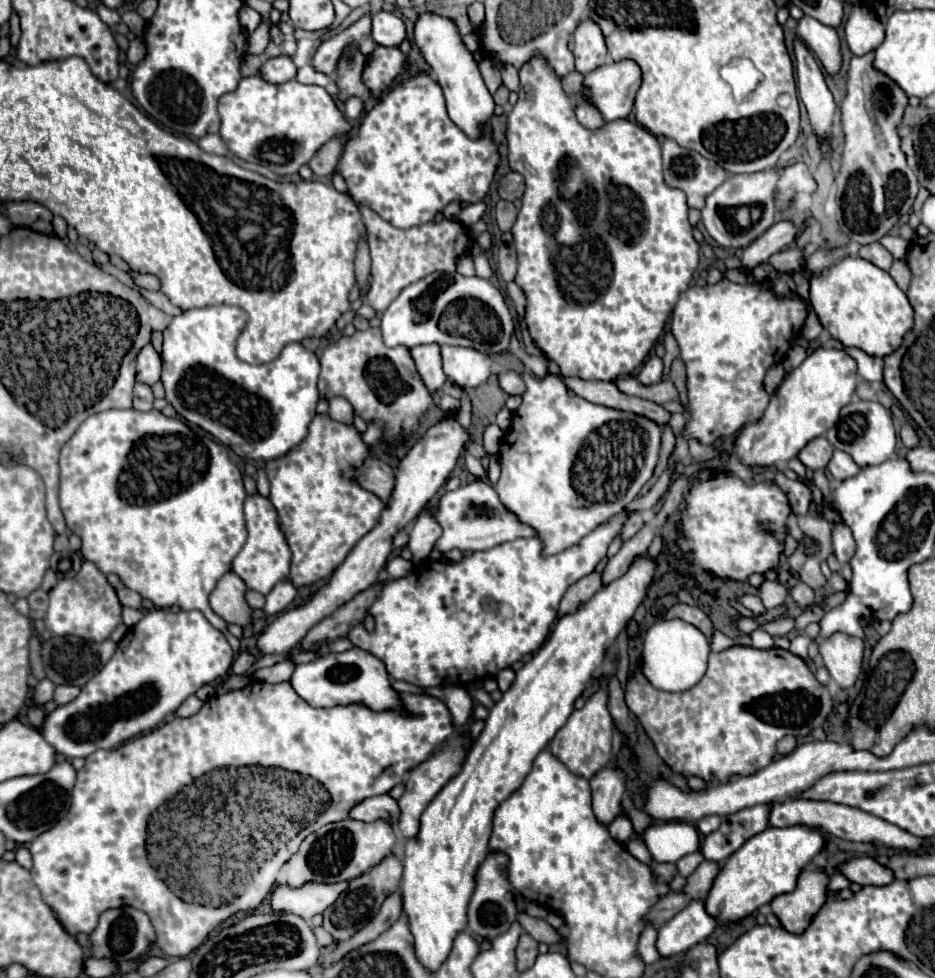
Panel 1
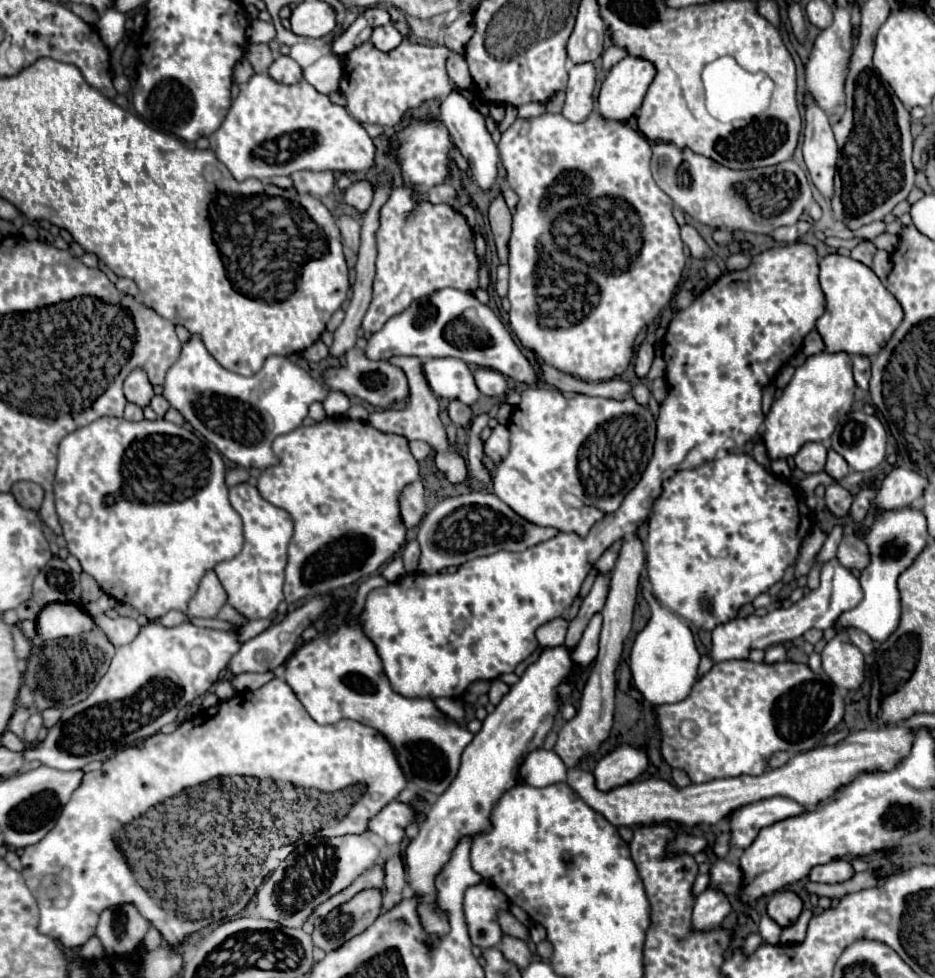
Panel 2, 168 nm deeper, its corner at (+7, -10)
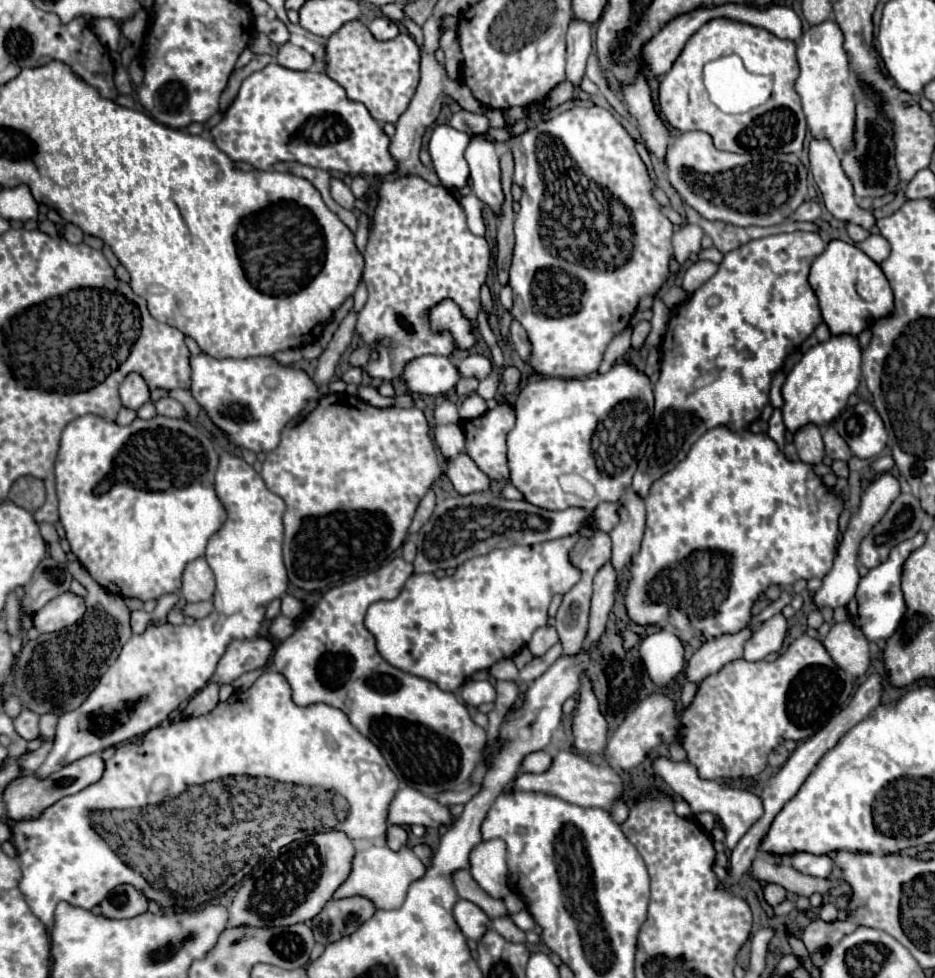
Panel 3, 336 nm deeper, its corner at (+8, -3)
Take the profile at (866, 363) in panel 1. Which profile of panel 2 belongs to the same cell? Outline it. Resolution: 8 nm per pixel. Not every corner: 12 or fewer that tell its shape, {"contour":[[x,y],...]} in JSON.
{"contour":[[859,356],[853,376],[859,388],[869,388],[871,366],[867,356]]}

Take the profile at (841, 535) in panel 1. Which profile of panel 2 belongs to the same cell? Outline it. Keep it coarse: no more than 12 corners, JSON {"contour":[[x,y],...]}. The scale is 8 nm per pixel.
{"contour":[[845,534],[837,560],[849,570],[863,570],[869,562],[867,544]]}

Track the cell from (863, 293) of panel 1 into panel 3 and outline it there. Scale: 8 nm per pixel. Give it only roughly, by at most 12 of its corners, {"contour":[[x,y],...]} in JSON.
{"contour":[[830,241],[810,269],[832,335],[894,313],[890,283],[862,249]]}

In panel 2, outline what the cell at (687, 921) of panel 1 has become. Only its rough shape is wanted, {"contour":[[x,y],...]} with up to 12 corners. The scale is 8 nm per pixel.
{"contour":[[709,886],[693,908],[695,930],[717,928],[729,912],[727,894]]}

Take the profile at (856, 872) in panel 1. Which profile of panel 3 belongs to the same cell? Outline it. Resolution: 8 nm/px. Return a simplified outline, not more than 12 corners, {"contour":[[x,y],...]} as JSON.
{"contour":[[798,853],[790,857],[794,869],[828,877],[834,861],[828,855]]}

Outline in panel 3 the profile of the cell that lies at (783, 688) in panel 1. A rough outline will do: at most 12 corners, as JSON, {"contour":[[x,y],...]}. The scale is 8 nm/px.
{"contour":[[816,639],[736,659],[680,713],[702,779],[756,777],[850,699]]}

